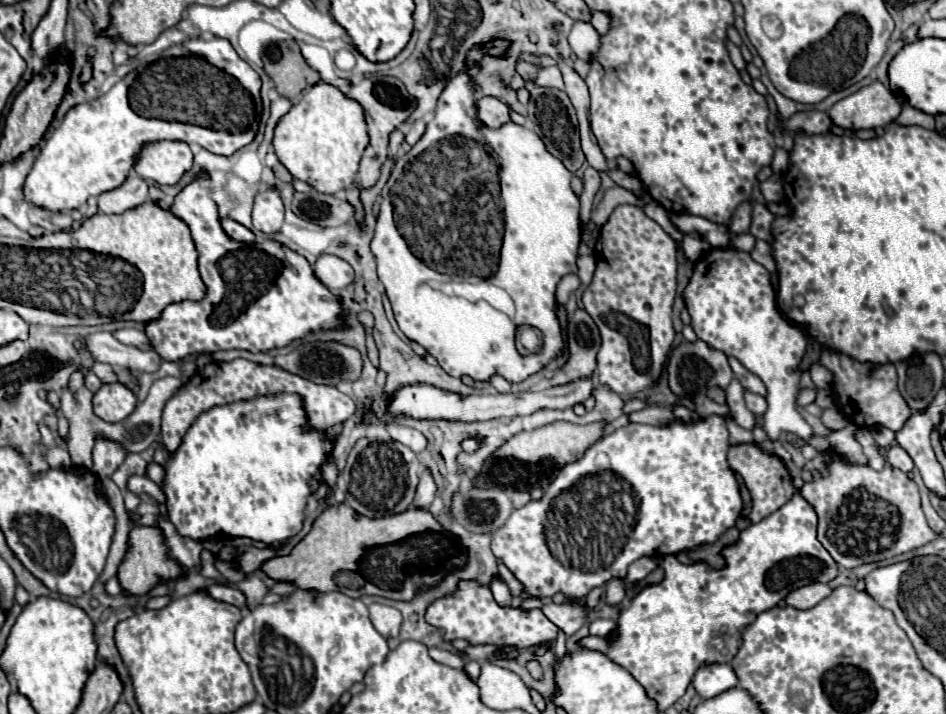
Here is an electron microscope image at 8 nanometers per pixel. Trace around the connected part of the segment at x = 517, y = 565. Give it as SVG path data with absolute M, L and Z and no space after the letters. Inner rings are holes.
M720 416L700 418L700 420L690 422L690 424L674 420L674 422L666 424L666 426L628 424L624 428L618 428L610 436L602 436L598 442L594 442L578 462L562 466L560 472L550 482L548 490L544 492L544 496L540 500L530 500L522 508L514 510L512 516L508 518L508 522L504 524L504 528L500 528L500 530L496 530L492 534L492 552L516 576L516 580L522 584L522 588L524 588L524 592L528 596L550 598L550 596L562 592L568 600L580 602L580 600L586 600L586 596L588 596L590 590L604 588L612 578L624 578L628 574L628 566L632 562L636 562L638 558L644 558L644 556L654 558L656 554L658 556L680 554L680 552L686 552L686 550L696 550L702 544L714 544L728 528L732 528L736 524L738 516L744 510L744 500L742 500L742 494L740 494L740 484L736 480L736 474L732 472L732 468L726 462L728 448L730 448L728 430L726 430L724 418L720 418Z

